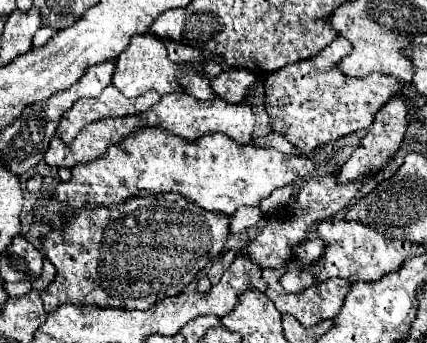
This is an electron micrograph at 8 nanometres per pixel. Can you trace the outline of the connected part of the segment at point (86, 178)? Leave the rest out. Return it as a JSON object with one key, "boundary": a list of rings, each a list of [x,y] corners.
{"boundary":[[[140,129],[122,141],[120,147],[108,149],[104,157],[88,165],[72,169],[72,179],[60,183],[48,203],[34,207],[34,217],[54,231],[62,231],[66,217],[96,205],[124,203],[140,191],[150,193],[180,193],[204,211],[224,213],[232,217],[244,205],[256,207],[274,189],[308,179],[316,169],[310,157],[284,155],[266,147],[242,147],[224,133],[210,133],[194,143],[188,143],[164,129]]]}

